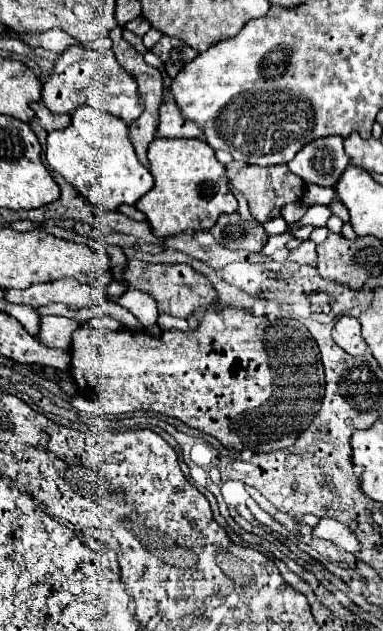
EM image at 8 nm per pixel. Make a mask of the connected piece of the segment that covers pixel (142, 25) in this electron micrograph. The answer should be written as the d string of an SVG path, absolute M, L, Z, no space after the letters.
M137 17L137 19L133 19L131 23L127 23L125 25L129 31L133 31L135 35L139 35L139 37L143 37L149 29L151 29L151 23L145 19L145 17Z

